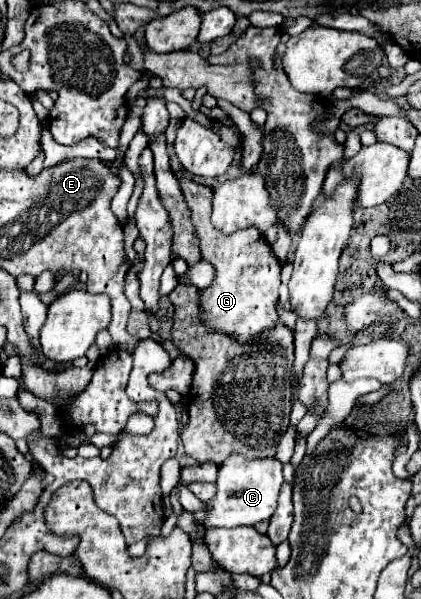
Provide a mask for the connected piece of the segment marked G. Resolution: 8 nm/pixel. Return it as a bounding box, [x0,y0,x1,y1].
[179,178,281,342]

